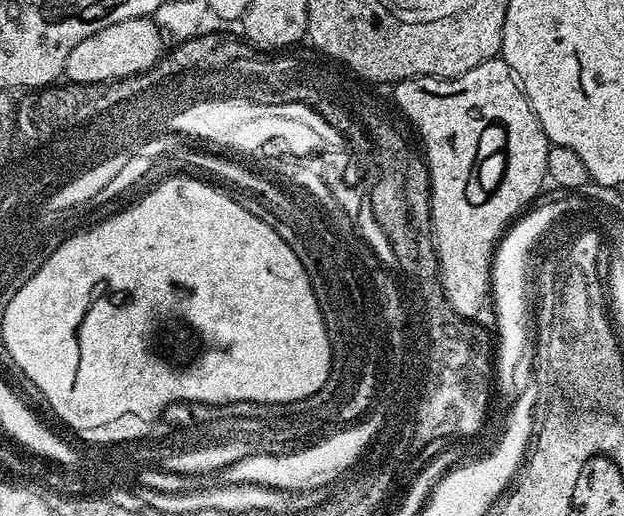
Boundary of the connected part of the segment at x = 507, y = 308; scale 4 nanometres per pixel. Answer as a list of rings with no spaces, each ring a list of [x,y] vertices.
[[[549,199],[549,207],[543,207],[535,213],[529,209],[509,227],[496,247],[491,264],[491,301],[496,314],[495,329],[503,329],[503,334],[497,337],[497,361],[517,361],[525,327],[519,327],[519,261],[525,259],[527,249],[537,239],[537,235],[547,227],[551,219],[559,213],[559,204],[555,199]]]

